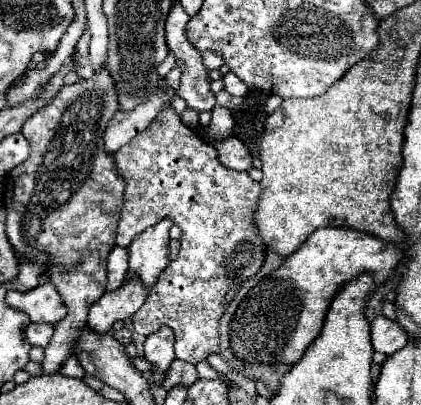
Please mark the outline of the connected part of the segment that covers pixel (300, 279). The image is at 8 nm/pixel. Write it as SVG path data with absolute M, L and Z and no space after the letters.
M337 227L313 231L293 255L285 257L279 269L261 279L239 303L229 333L233 355L247 363L297 363L321 333L337 289L365 271L373 271L377 285L381 285L395 275L401 257L403 253L393 243L385 245L385 241L361 231Z

